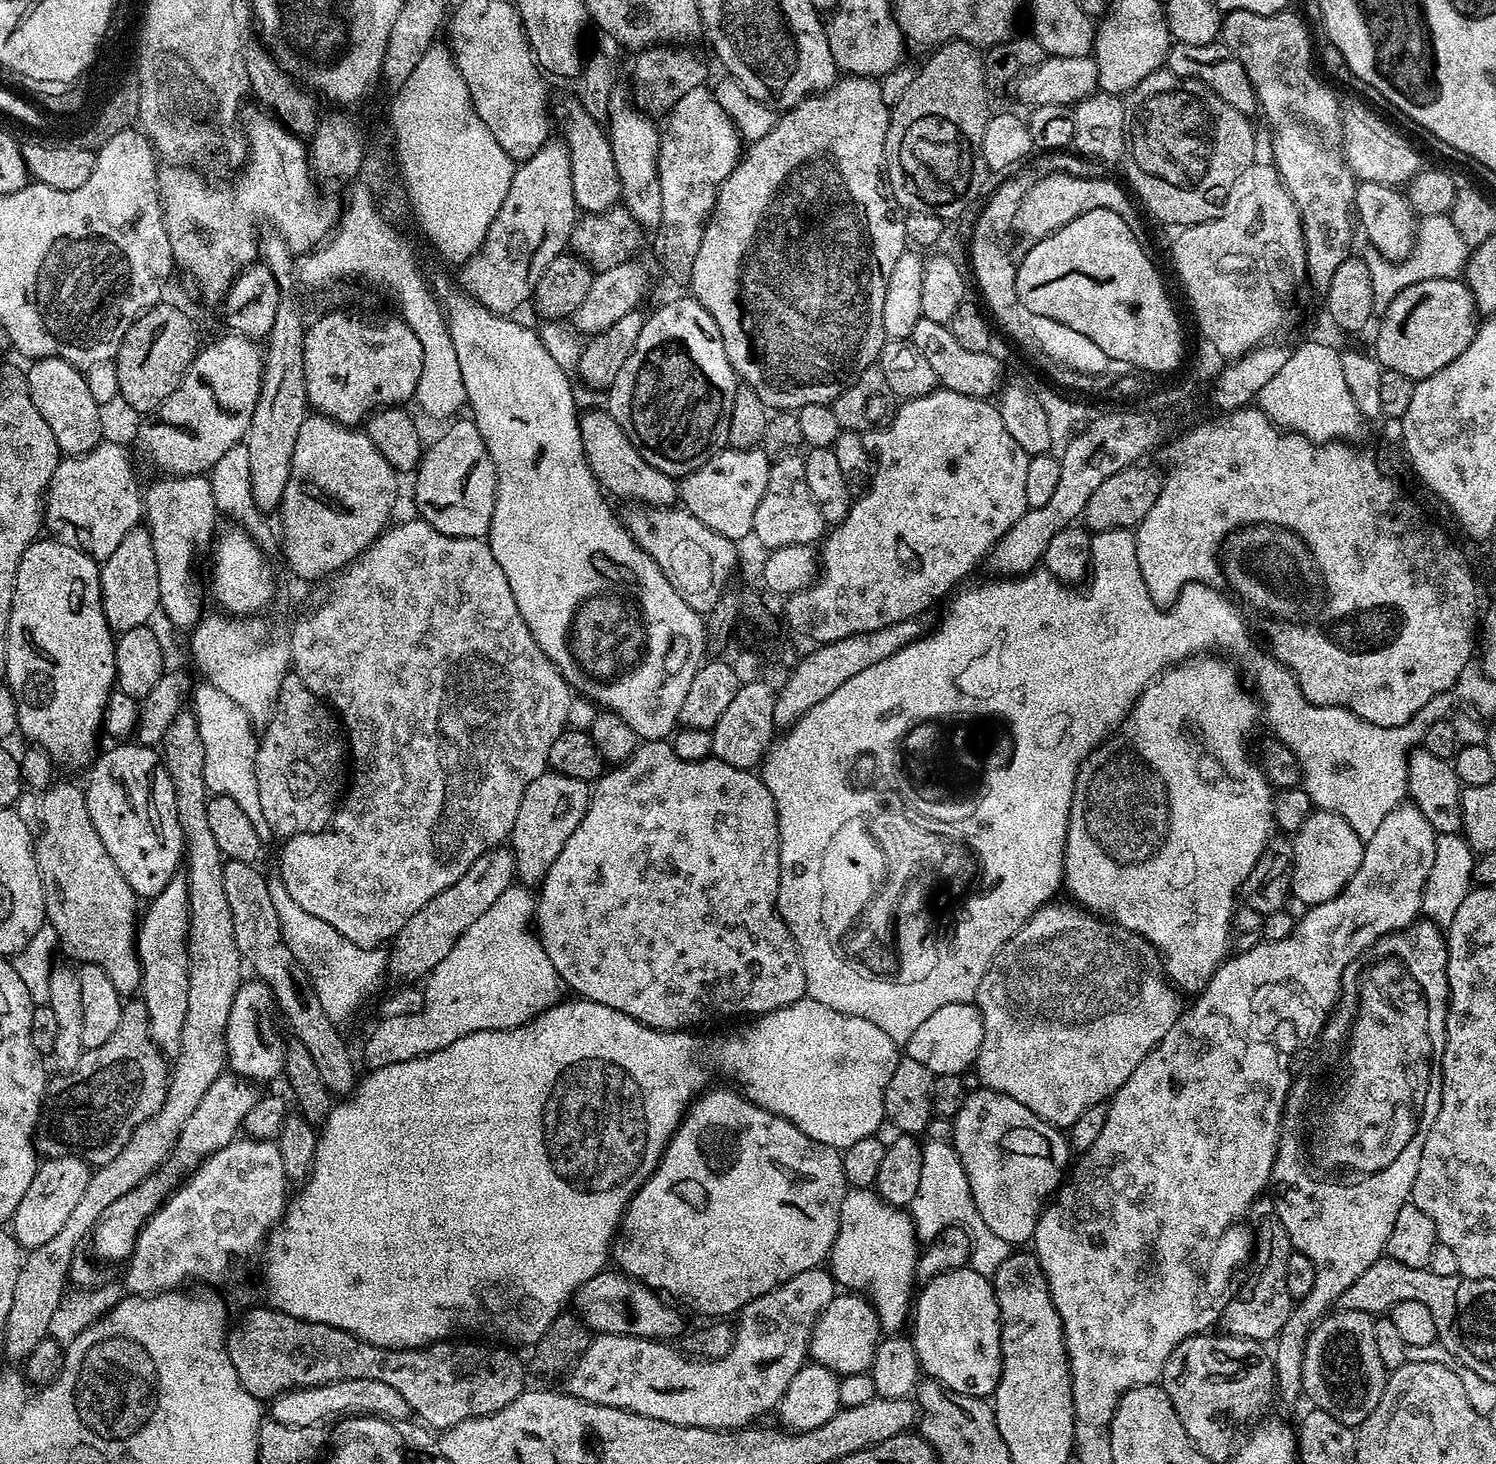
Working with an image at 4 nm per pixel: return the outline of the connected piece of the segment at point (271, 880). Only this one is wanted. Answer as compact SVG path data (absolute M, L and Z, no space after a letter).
M267 869L264 876L266 890L269 891L274 910L277 911L283 941L290 946L291 953L308 973L326 1016L335 1024L342 1023L341 1021L352 1015L363 1002L366 996L365 988L372 989L381 980L385 970L389 969L390 958L387 951L381 947L360 947L344 935L338 934L328 922L323 922L322 918L307 913L290 897L279 869Z

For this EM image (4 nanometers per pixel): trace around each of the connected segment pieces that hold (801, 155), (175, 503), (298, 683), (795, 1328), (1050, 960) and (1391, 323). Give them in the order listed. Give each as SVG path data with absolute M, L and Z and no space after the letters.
M849 76L837 79L836 83L831 84L825 92L818 92L808 96L800 104L795 104L793 108L787 109L777 119L774 130L770 130L770 134L766 134L766 138L758 138L751 141L747 145L746 151L743 153L742 159L736 163L734 170L726 179L720 183L720 189L716 192L716 204L712 207L712 212L708 215L708 223L704 226L702 234L702 246L698 246L698 254L692 263L692 271L690 273L690 281L692 280L691 295L704 307L710 314L710 318L714 318L714 322L720 331L722 338L722 346L726 350L726 358L730 358L730 366L735 370L737 377L747 387L752 388L758 394L758 398L762 398L762 402L769 410L799 410L802 406L814 406L815 404L831 404L833 400L838 398L838 394L842 394L842 390L846 390L867 368L873 367L880 359L880 351L885 342L884 327L882 326L882 306L886 306L886 286L890 286L890 273L894 271L894 262L898 262L898 258L906 251L906 237L904 235L904 216L896 199L892 197L892 188L888 185L886 175L886 165L884 163L884 143L886 142L886 130L888 129L888 117L890 109L886 106L886 102L882 102L882 94L880 93L880 85L875 79L867 76Z
M164 474L159 478L161 480L154 481L149 488L147 485L142 492L146 526L152 535L154 558L158 562L159 611L168 615L174 627L191 630L200 623L205 611L204 596L206 600L205 589L203 592L196 581L196 555L213 543L218 511L207 475Z
M285 676L282 690L278 690L276 705L272 708L272 717L263 725L257 746L257 760L254 762L259 801L262 802L263 817L269 822L270 830L277 837L287 838L321 832L323 828L329 827L342 796L340 779L344 776L344 764L346 768L346 740L333 709L313 694L300 676Z
M827 1267L811 1268L810 1270L802 1270L802 1274L798 1274L794 1278L790 1278L786 1282L776 1285L774 1290L770 1290L766 1294L762 1294L758 1298L754 1298L754 1302L750 1302L744 1308L740 1309L734 1320L734 1335L732 1337L732 1350L721 1360L701 1360L693 1358L683 1351L668 1348L667 1343L658 1340L643 1340L641 1336L619 1336L618 1334L596 1334L589 1339L584 1355L571 1365L570 1371L567 1373L568 1385L566 1391L570 1396L577 1396L579 1400L586 1402L594 1402L602 1406L610 1406L611 1408L621 1408L627 1412L634 1414L642 1414L646 1418L658 1418L662 1422L674 1422L678 1426L698 1426L699 1428L746 1428L749 1427L759 1416L764 1416L768 1411L775 1409L780 1403L782 1394L786 1394L786 1386L790 1386L790 1378L794 1378L794 1374L798 1374L798 1370L803 1368L809 1359L808 1344L812 1340L812 1331L818 1322L818 1318L826 1310L826 1306L830 1306L830 1302L838 1295L838 1285L835 1278Z
M1056 903L1038 909L1022 930L1003 944L978 982L974 1003L982 1014L984 1029L974 1072L980 1075L983 1087L1004 1092L1047 1124L1068 1130L1087 1108L1105 1103L1138 1070L1138 1062L1174 1026L1182 1003L1164 974L1156 949L1137 932L1119 928L1071 903Z
M1430 278L1426 282L1414 282L1414 286L1406 286L1406 290L1394 297L1381 316L1384 317L1376 332L1374 357L1381 368L1405 376L1408 382L1425 380L1430 378L1430 374L1438 374L1442 366L1450 366L1450 362L1454 362L1454 358L1458 358L1458 354L1470 346L1478 327L1478 313L1472 292L1460 278Z

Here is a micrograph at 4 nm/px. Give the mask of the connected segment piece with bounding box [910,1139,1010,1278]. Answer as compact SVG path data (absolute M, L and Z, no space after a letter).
M947 1139L932 1140L923 1145L922 1175L918 1181L918 1194L914 1194L910 1205L910 1217L916 1229L917 1237L921 1241L932 1242L938 1238L945 1228L963 1226L971 1237L970 1267L978 1274L989 1278L996 1275L998 1266L1006 1262L1010 1255L1010 1246L998 1238L982 1222L976 1212L973 1196L970 1194L970 1182L966 1170L962 1170L962 1162L958 1158L955 1148Z

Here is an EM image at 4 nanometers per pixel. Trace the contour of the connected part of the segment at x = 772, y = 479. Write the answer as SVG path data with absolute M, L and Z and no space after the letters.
M780 454L769 463L766 494L754 510L752 536L764 550L799 544L815 545L825 535L826 525L814 498L810 498L810 486L806 486L806 466L803 455Z

